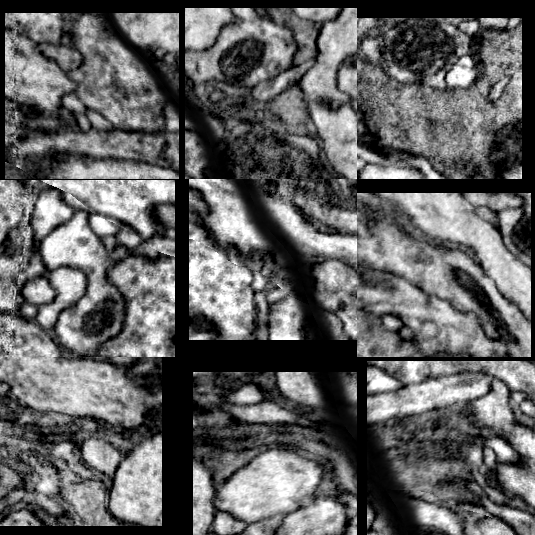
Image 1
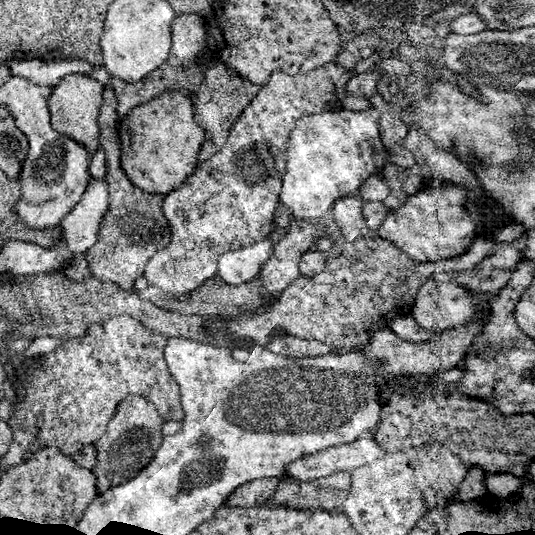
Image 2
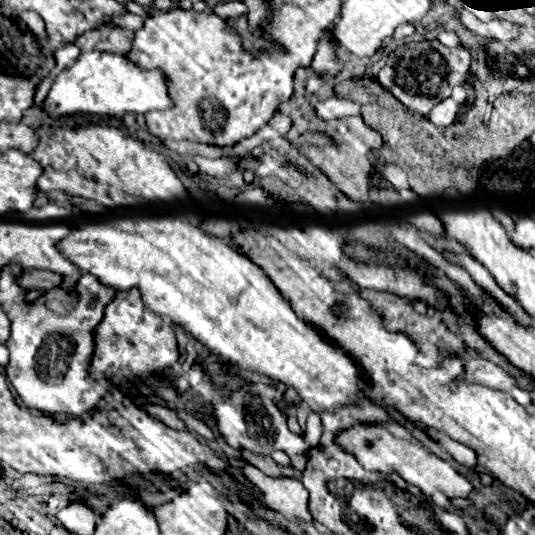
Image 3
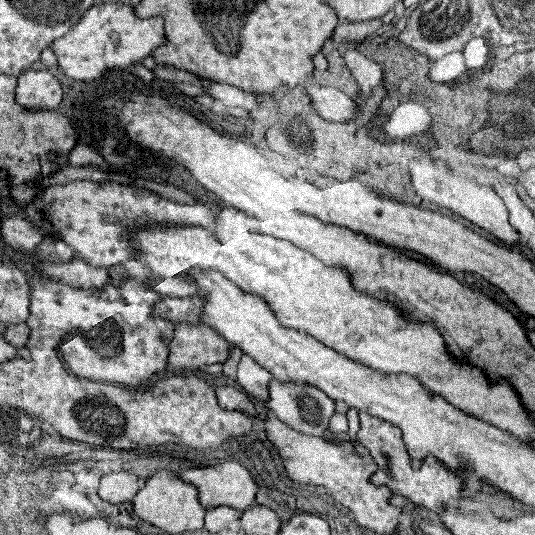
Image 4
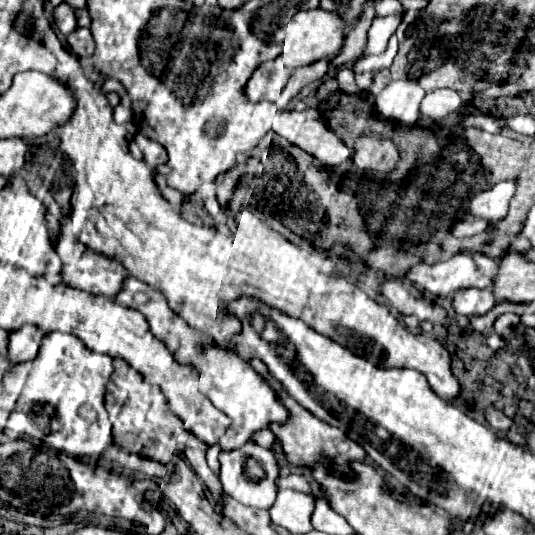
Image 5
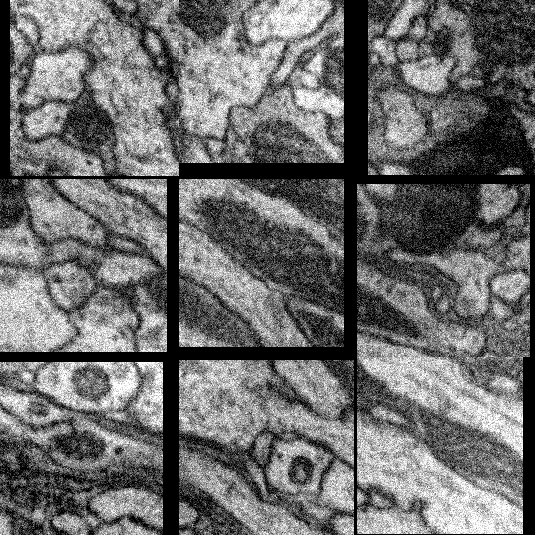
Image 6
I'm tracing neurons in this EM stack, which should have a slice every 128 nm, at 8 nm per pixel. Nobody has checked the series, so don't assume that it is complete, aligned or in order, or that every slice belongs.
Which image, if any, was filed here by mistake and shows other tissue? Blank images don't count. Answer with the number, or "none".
2

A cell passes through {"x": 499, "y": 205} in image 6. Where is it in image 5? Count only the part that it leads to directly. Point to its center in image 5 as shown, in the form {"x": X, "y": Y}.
{"x": 494, "y": 205}

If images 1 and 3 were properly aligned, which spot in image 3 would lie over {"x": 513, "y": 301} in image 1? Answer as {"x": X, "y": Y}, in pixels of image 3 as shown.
{"x": 517, "y": 278}

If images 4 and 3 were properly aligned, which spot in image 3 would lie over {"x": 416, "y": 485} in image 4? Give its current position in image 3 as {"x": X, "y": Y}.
{"x": 369, "y": 524}

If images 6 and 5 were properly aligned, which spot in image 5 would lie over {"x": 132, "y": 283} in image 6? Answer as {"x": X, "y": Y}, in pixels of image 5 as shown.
{"x": 96, "y": 335}

